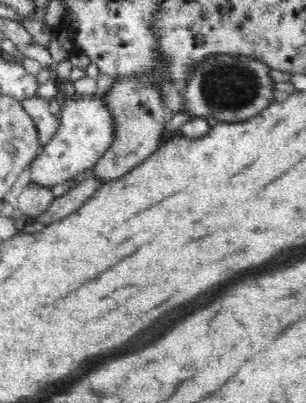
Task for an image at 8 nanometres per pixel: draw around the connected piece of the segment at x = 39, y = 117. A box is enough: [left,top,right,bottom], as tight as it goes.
[21,96,61,145]

